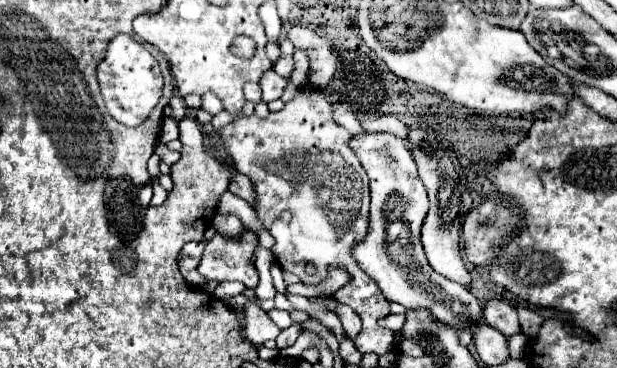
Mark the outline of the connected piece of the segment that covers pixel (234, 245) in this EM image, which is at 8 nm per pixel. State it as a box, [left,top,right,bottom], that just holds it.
[198,228,258,288]

